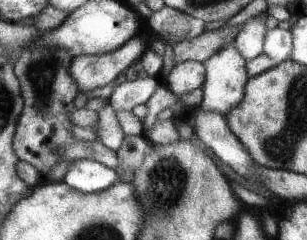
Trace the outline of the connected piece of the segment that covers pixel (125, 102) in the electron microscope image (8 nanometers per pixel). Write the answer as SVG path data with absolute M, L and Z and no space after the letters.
M157 77L125 81L115 86L109 102L116 111L131 111L136 105L145 104L160 84Z

